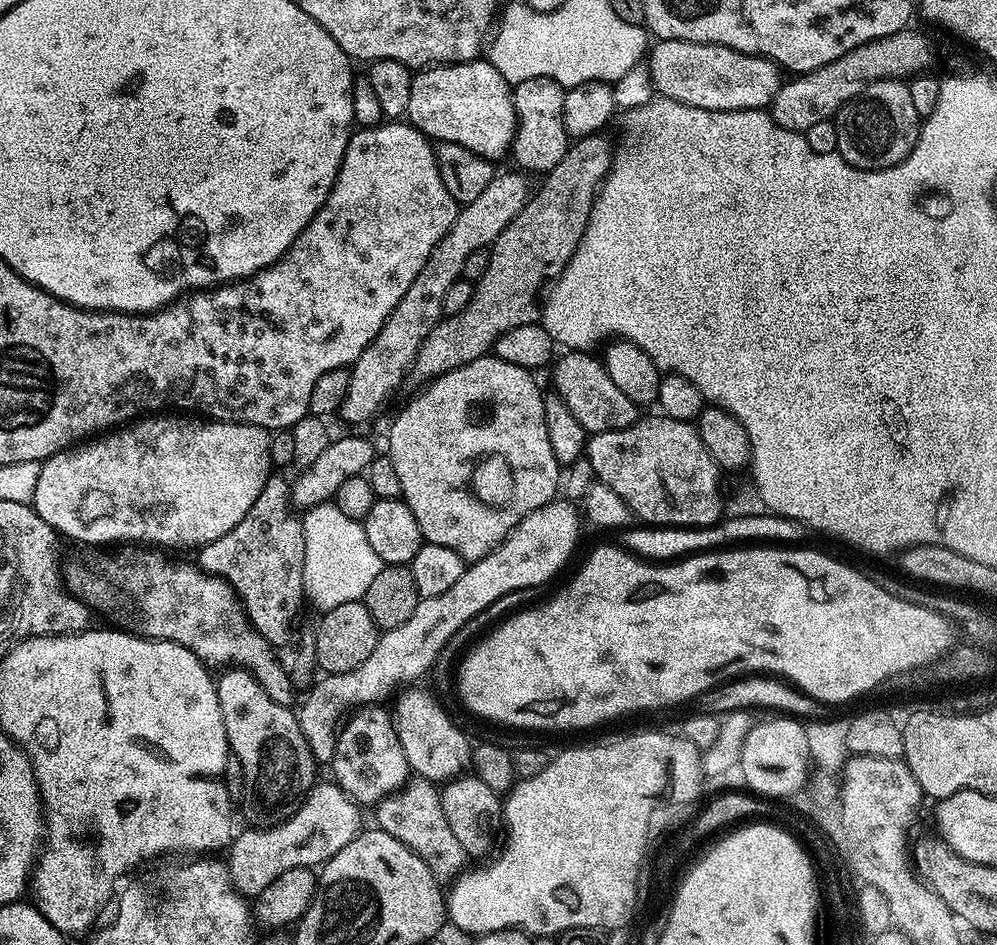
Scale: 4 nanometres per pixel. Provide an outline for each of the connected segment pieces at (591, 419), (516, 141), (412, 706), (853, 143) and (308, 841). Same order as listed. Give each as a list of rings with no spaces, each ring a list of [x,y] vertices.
[[[588,350],[565,351],[564,357],[560,361],[557,359],[554,364],[554,391],[562,398],[562,402],[566,402],[566,406],[570,406],[570,414],[574,414],[578,422],[582,422],[584,431],[589,434],[629,428],[641,419],[641,409],[630,398],[626,398],[626,394],[622,394],[618,386],[614,386],[603,363],[597,357],[595,360],[592,354]]]
[[[526,78],[526,82],[518,82],[512,88],[516,133],[512,139],[510,156],[516,159],[517,169],[528,174],[547,174],[554,170],[554,166],[558,166],[558,162],[562,162],[570,143],[562,122],[565,91],[561,84],[550,78]]]
[[[408,686],[403,689],[404,693],[396,700],[396,708],[394,707],[394,723],[396,725],[396,733],[398,734],[398,742],[402,746],[402,750],[406,754],[406,762],[409,769],[415,775],[426,778],[433,782],[447,782],[463,773],[470,764],[470,743],[464,737],[464,732],[448,717],[448,712],[431,696],[428,692],[416,688],[420,686]]]
[[[879,80],[859,92],[834,117],[838,134],[836,151],[850,166],[873,172],[902,162],[920,136],[922,117],[914,110],[910,90],[902,80]]]
[[[320,782],[303,797],[299,807],[288,814],[293,816],[285,815],[281,824],[248,828],[241,836],[239,833],[230,845],[230,871],[237,891],[243,892],[245,897],[255,898],[274,882],[274,878],[278,878],[278,874],[286,874],[286,870],[315,869],[327,864],[342,846],[349,844],[362,831],[360,812],[361,805],[351,800],[339,784]]]

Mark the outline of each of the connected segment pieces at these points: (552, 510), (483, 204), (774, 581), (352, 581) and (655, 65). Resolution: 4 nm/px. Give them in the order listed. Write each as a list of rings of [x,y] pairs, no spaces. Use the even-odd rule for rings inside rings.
[[[563,498],[554,499],[546,506],[526,514],[526,518],[522,518],[522,522],[518,522],[518,526],[514,526],[514,530],[510,530],[508,537],[494,550],[490,550],[490,554],[486,554],[481,560],[471,561],[465,567],[462,578],[458,578],[458,582],[454,582],[450,590],[442,590],[442,594],[423,597],[418,602],[418,606],[414,606],[414,614],[410,614],[410,618],[406,618],[402,626],[383,629],[376,637],[376,645],[370,658],[366,658],[362,666],[349,672],[333,672],[320,678],[324,680],[318,681],[313,686],[312,693],[304,700],[304,705],[302,700],[298,708],[300,729],[317,761],[331,761],[336,754],[336,738],[342,715],[340,716],[339,710],[336,709],[335,700],[340,704],[352,704],[351,706],[376,706],[384,702],[396,684],[419,681],[416,680],[419,676],[427,677],[435,665],[439,652],[449,647],[449,644],[461,635],[460,628],[467,629],[472,620],[482,614],[491,603],[512,591],[523,588],[539,589],[540,584],[546,583],[571,558],[572,547],[580,536],[580,524],[582,525],[582,520],[578,515],[577,505],[575,508],[570,501]]]
[[[501,171],[492,179],[490,186],[486,186],[486,190],[482,190],[482,194],[478,194],[478,198],[474,198],[474,202],[463,205],[457,211],[450,230],[438,242],[438,246],[434,246],[434,250],[430,250],[430,258],[426,258],[426,266],[422,266],[422,270],[418,270],[418,278],[414,278],[414,282],[410,282],[410,290],[406,290],[406,294],[402,294],[398,306],[394,306],[390,318],[386,318],[382,330],[373,338],[370,346],[366,346],[364,353],[350,365],[348,374],[350,386],[346,386],[346,394],[340,403],[339,419],[344,419],[348,424],[364,424],[367,420],[374,419],[383,410],[384,403],[399,390],[408,368],[410,372],[410,369],[415,365],[416,356],[420,353],[420,347],[426,342],[430,330],[434,330],[434,326],[439,324],[445,315],[446,290],[450,290],[450,286],[454,286],[454,282],[463,277],[466,258],[470,258],[470,254],[474,254],[474,250],[482,250],[493,244],[502,234],[502,230],[506,230],[506,226],[510,226],[513,218],[528,205],[530,199],[529,177],[523,171],[511,171]]]
[[[604,544],[601,548],[596,548],[584,560],[584,565],[576,572],[576,577],[557,594],[553,600],[548,600],[545,604],[537,603],[535,606],[525,607],[515,614],[509,615],[503,622],[497,623],[485,635],[484,641],[469,654],[468,657],[461,659],[458,664],[458,688],[460,684],[460,696],[464,699],[464,704],[476,716],[481,716],[484,720],[497,720],[500,724],[509,724],[512,728],[592,728],[595,724],[600,724],[603,720],[612,720],[615,716],[620,716],[623,712],[636,712],[639,708],[664,708],[667,704],[680,704],[683,700],[699,697],[709,689],[714,689],[725,682],[734,681],[737,678],[747,677],[749,674],[771,674],[776,678],[783,678],[791,682],[796,688],[816,700],[823,701],[827,705],[838,706],[843,700],[852,700],[855,696],[860,696],[863,692],[868,692],[871,688],[879,689],[884,681],[892,675],[902,674],[903,671],[912,671],[915,668],[923,668],[934,664],[940,660],[953,647],[952,626],[953,621],[934,609],[928,609],[926,606],[915,604],[914,602],[903,601],[902,598],[896,598],[894,594],[887,593],[886,590],[876,585],[871,575],[859,572],[856,568],[851,568],[848,564],[843,564],[840,560],[835,560],[832,556],[827,556],[824,552],[815,552],[812,548],[800,548],[804,546],[736,546],[733,552],[724,552],[728,550],[705,550],[699,554],[689,554],[675,562],[649,562],[627,550],[612,544]]]
[[[334,502],[315,504],[303,513],[302,519],[306,538],[304,591],[307,597],[312,598],[320,610],[351,600],[363,601],[370,582],[386,567],[366,539],[363,523],[346,518]]]
[[[657,39],[646,63],[652,87],[663,99],[719,112],[767,109],[782,83],[781,69],[771,60],[717,44]]]

